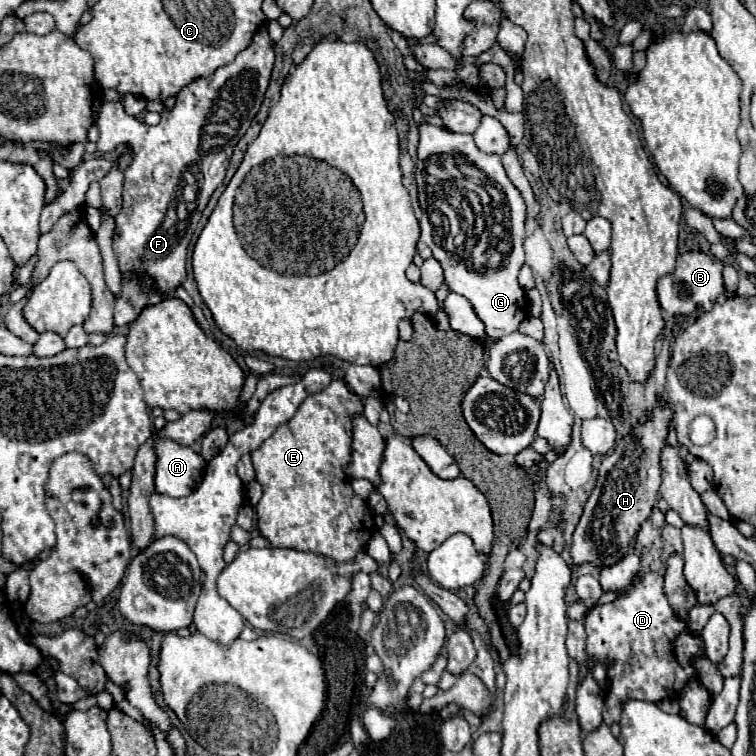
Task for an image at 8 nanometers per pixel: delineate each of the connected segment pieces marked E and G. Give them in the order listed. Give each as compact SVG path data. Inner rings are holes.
M334 380L322 392L310 394L304 400L304 408L298 408L292 420L278 426L260 448L250 452L256 468L256 480L264 488L262 500L256 506L258 528L274 548L306 550L334 558L338 562L346 562L364 550L368 538L376 532L372 510L354 494L350 478L344 474L344 466L350 462L354 414L362 414L362 402L358 396L354 396L354 392L348 390L342 380Z
M424 124L420 126L420 144L418 144L418 164L416 164L416 182L420 208L424 210L422 236L420 240L430 246L434 258L444 268L444 278L452 292L462 294L474 308L476 316L484 322L486 334L492 338L502 338L518 330L520 322L528 316L526 292L518 284L518 272L524 264L524 220L526 204L514 184L508 180L504 166L498 154L486 154L476 144L472 134L454 134L450 130ZM470 192L478 194L482 210L474 214L474 200ZM454 210L458 212L460 226L454 226Z

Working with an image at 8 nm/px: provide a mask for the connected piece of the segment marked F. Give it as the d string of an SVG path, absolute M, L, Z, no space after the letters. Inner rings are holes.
M262 30L232 64L184 86L176 96L176 106L164 110L156 126L148 126L126 114L122 102L102 104L96 120L100 130L98 150L112 152L118 144L134 150L134 160L124 170L124 204L116 216L112 244L120 272L152 278L152 288L160 296L174 294L186 280L190 238L212 192L224 182L234 146L260 110L272 66L274 48L268 32Z

